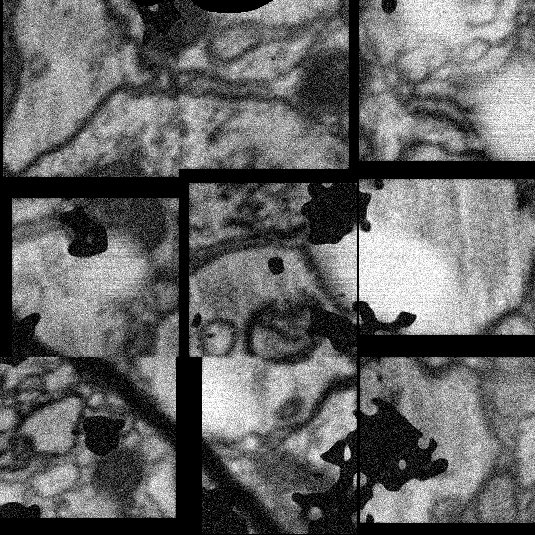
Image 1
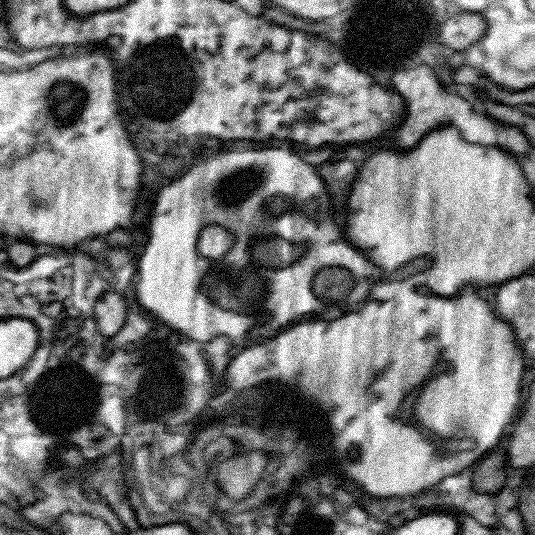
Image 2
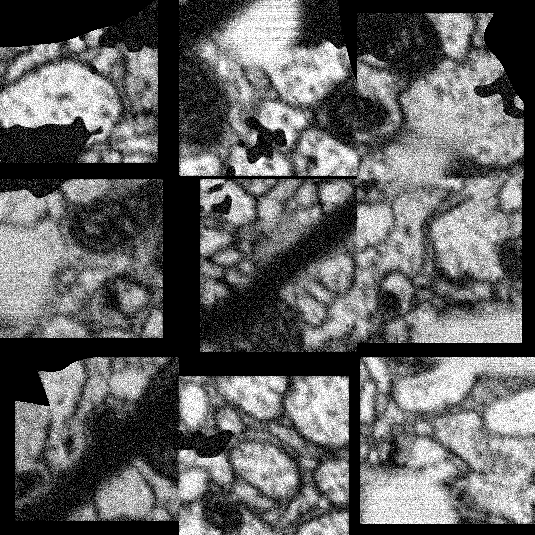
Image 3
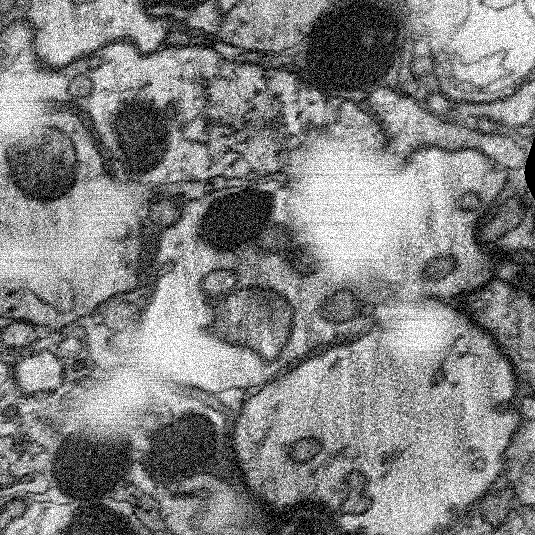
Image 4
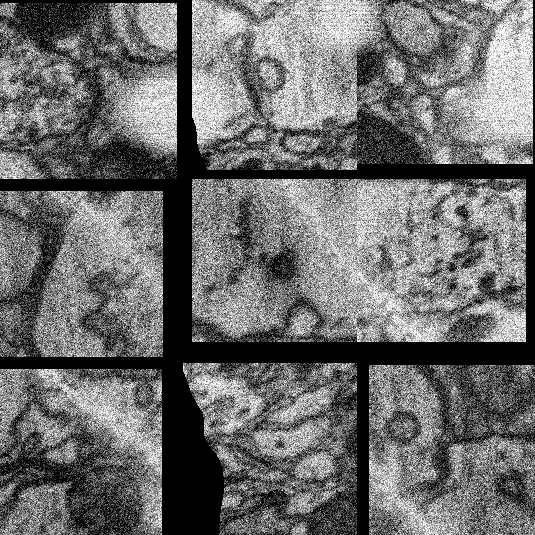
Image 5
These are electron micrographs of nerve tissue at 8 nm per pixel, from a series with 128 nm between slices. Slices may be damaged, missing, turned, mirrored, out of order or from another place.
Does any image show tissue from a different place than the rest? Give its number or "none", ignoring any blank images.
3

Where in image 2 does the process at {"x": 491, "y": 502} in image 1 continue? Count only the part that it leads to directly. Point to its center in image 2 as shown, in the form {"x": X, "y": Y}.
{"x": 490, "y": 476}

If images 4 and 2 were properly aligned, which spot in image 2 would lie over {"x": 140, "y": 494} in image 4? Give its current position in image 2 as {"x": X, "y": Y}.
{"x": 108, "y": 436}

